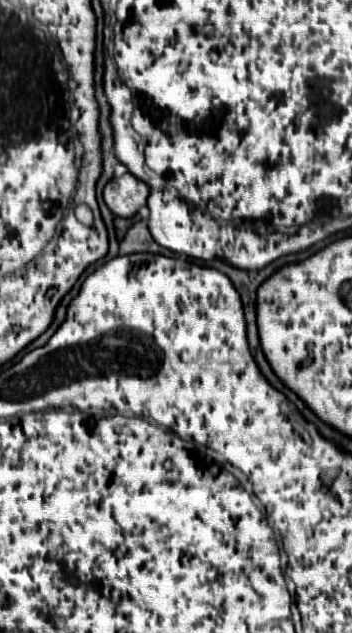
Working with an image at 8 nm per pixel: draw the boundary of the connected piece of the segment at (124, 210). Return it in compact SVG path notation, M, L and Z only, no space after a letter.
M127 172L119 178L113 178L105 186L103 198L105 198L107 206L113 210L113 214L131 218L139 212L139 208L143 208L147 204L149 186Z

